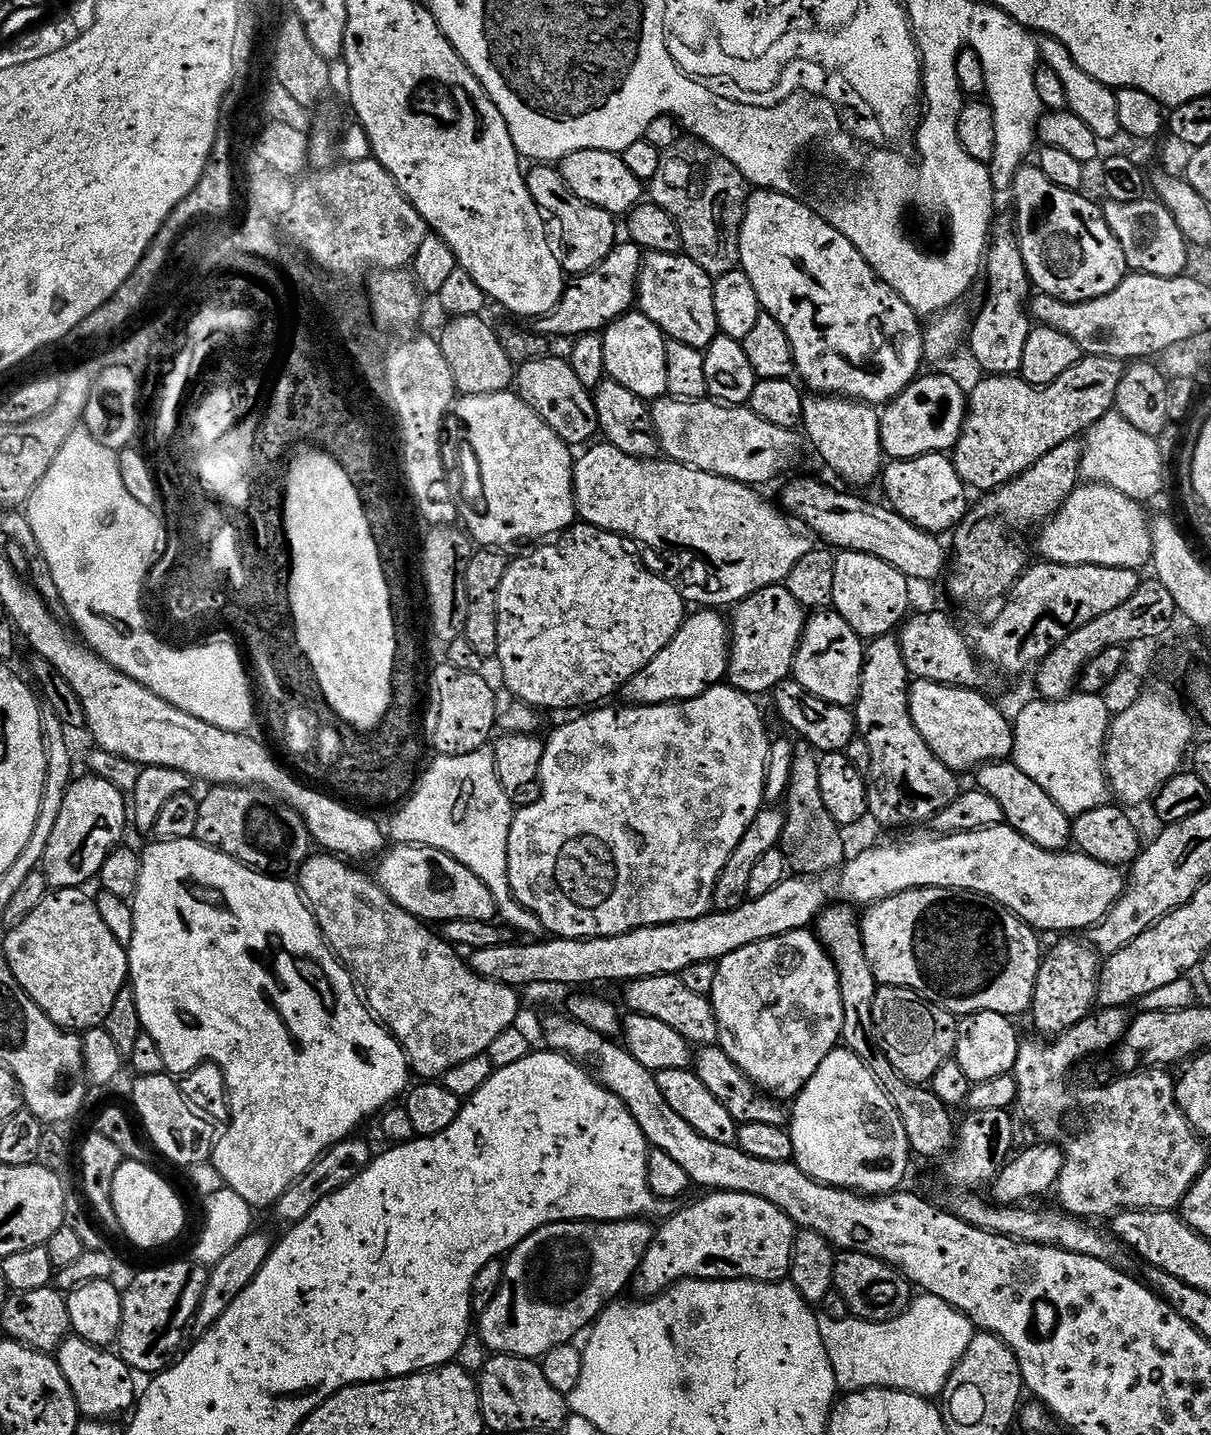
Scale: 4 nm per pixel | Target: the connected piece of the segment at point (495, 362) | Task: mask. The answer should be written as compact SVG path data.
M483 315L453 316L438 333L442 354L446 354L457 385L465 393L506 392L514 380L514 361L502 346L500 332L492 329L484 319Z

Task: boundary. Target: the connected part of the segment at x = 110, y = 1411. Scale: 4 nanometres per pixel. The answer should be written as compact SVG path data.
M75 1334L69 1335L58 1348L62 1374L70 1390L76 1395L81 1413L88 1418L112 1418L115 1412L124 1412L128 1407L131 1409L138 1400L137 1373L124 1361L123 1355L115 1351L103 1352L104 1350Z

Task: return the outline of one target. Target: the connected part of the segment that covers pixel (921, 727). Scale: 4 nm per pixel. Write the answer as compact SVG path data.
M935 678L924 679L928 680L913 679L911 681L908 689L908 713L918 730L918 734L922 734L922 738L930 746L933 754L950 771L957 774L968 771L971 773L989 762L1004 762L1011 757L1013 725L1010 723L1008 716L1000 720L1001 716L1004 715L1003 711L996 716L1001 710L999 707L995 712L992 712L992 709L997 705L983 691L971 688L956 688L952 684L941 684Z

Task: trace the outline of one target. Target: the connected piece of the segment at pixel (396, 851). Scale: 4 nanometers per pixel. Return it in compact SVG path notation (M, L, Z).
M419 844L392 846L379 857L378 864L383 866L384 872L376 868L374 880L381 884L383 895L386 897L392 892L388 900L421 922L491 921L498 911L496 901L479 875L437 848Z

